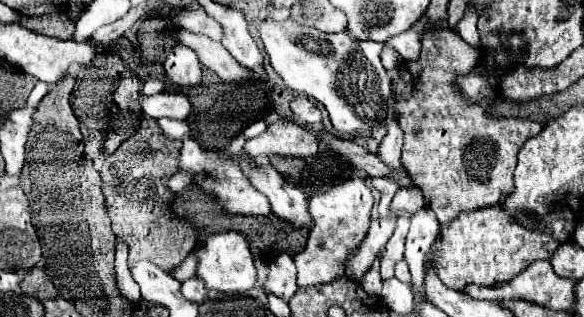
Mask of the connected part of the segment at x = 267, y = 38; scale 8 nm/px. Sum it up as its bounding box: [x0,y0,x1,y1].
[257,18,391,134]

